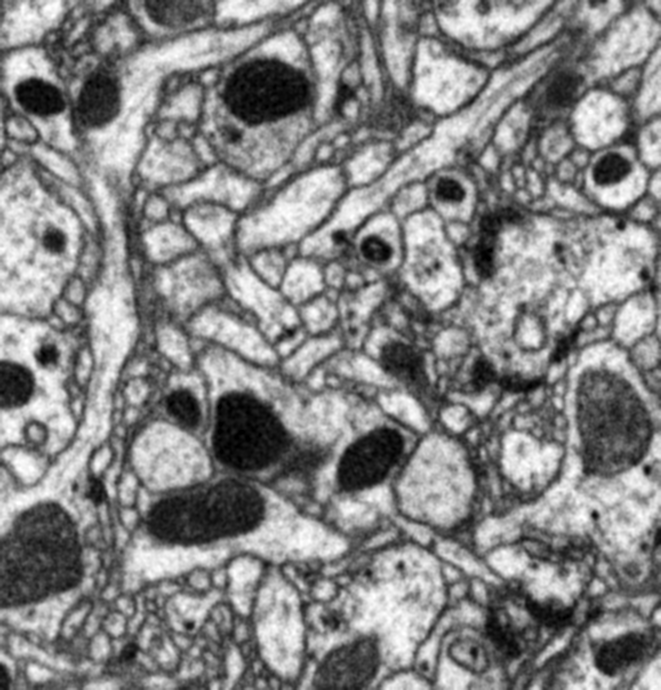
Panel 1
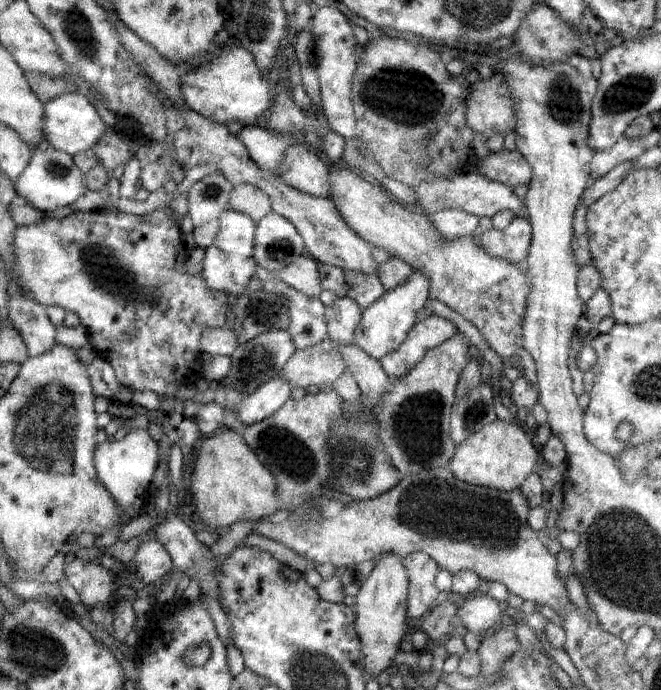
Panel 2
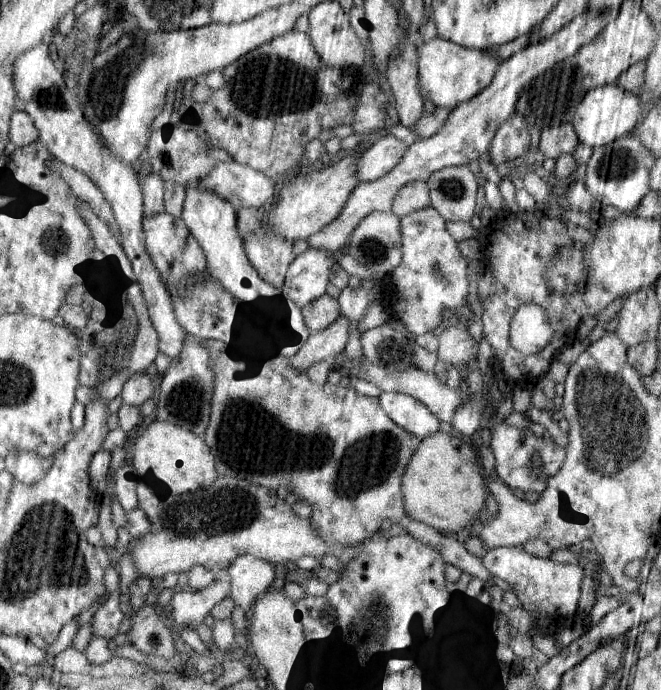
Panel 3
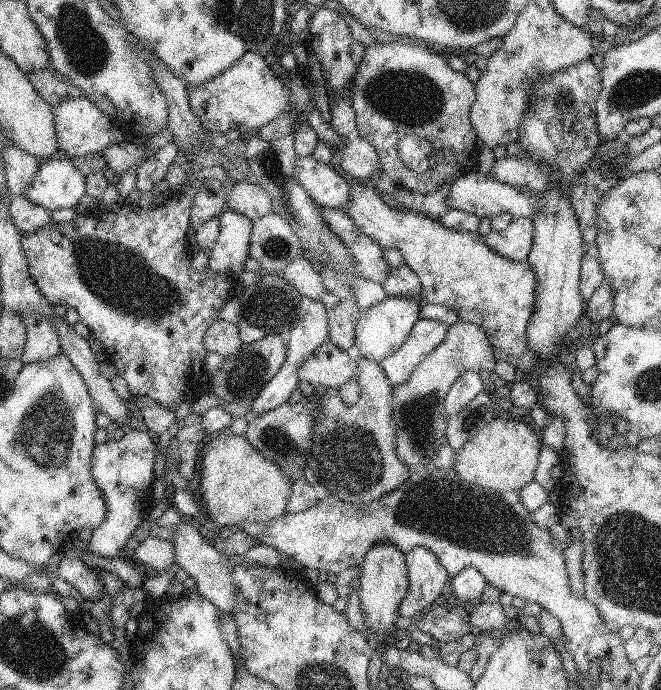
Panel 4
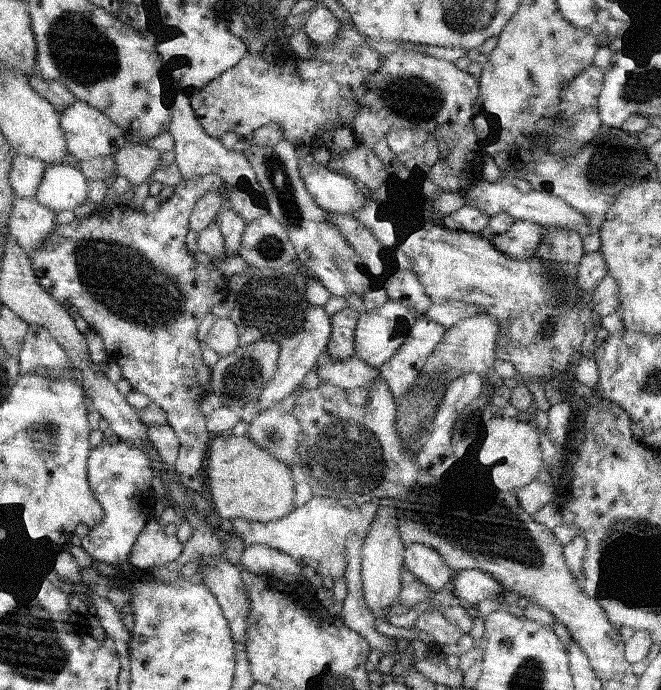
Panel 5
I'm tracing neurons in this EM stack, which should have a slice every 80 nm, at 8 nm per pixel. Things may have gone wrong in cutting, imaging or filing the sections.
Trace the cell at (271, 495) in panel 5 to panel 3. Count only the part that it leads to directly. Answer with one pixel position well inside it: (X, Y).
(442, 487)

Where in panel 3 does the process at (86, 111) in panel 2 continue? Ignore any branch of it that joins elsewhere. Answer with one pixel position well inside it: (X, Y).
(610, 112)

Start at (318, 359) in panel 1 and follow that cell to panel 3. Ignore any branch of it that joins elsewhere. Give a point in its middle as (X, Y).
(326, 343)

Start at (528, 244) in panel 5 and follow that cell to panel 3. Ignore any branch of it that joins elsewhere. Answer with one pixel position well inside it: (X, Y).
(207, 310)

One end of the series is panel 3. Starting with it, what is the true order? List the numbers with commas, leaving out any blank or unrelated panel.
3, 1, 2, 4, 5

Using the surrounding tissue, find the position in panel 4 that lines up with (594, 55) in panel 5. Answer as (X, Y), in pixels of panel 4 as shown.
(594, 55)

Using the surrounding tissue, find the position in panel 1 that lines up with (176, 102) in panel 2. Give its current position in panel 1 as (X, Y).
(484, 102)

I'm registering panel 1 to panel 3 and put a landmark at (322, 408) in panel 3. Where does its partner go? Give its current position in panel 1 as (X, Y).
(322, 408)

